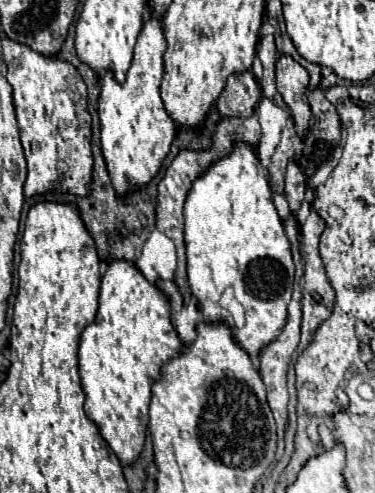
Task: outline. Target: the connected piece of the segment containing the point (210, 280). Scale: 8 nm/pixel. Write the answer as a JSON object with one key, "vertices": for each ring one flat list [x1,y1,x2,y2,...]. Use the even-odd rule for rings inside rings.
{"vertices":[[235,142,231,152,217,162,213,162,199,178,193,180,187,200,185,200,185,246,187,246,187,272,193,296,199,300,199,308,203,320,207,322,227,322,233,328,237,342,251,354,261,354,263,346,279,336,279,328,283,328,287,320,287,304,291,300,293,288,293,258,291,246,285,236,283,220,277,214,273,204,273,194,269,188,269,180,265,176,265,168,259,162,257,150,245,142],[227,286,237,290,237,300,245,306,245,326,235,328,227,310,219,306,219,298]]}

